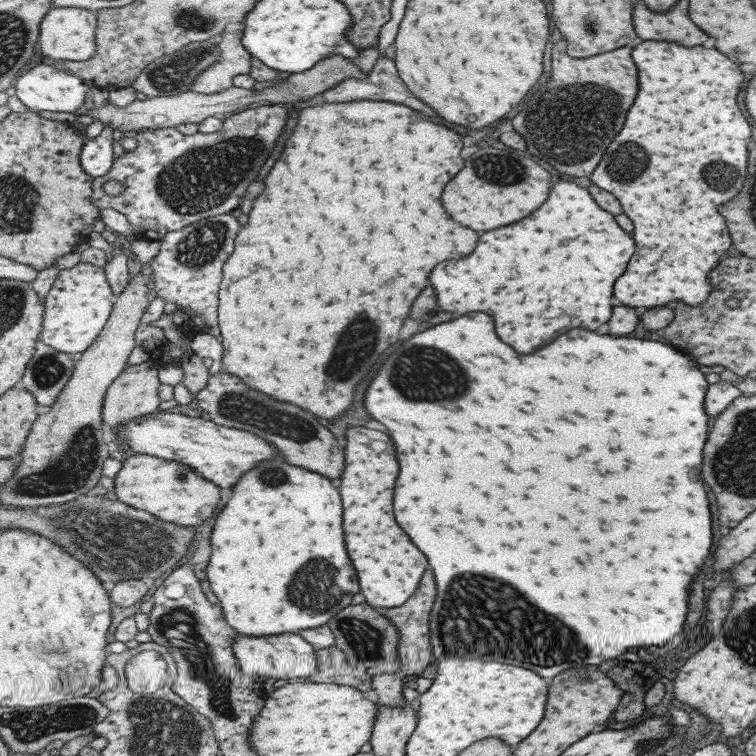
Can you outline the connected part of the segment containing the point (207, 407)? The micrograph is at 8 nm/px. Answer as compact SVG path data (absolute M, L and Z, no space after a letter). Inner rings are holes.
M220 370L211 374L207 386L195 395L197 404L205 410L213 422L231 428L251 430L255 434L263 434L269 442L279 446L287 462L293 466L303 466L307 470L315 470L325 478L337 480L345 472L345 448L339 444L335 434L327 430L311 412L269 398L257 390L247 388L237 376Z

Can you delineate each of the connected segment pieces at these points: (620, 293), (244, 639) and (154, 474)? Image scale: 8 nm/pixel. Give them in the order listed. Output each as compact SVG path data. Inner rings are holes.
M647 40L647 42L641 42L639 46L635 46L631 50L631 54L635 54L635 66L639 66L639 98L635 98L635 106L631 106L631 114L627 114L627 122L623 124L619 138L615 138L615 142L611 142L611 146L607 146L607 154L603 154L603 162L598 162L594 173L587 176L592 185L603 191L607 190L609 194L613 194L619 200L623 214L633 222L631 234L635 234L635 242L639 242L639 250L635 250L635 258L631 258L631 266L627 266L627 274L623 274L623 278L619 278L619 282L615 282L615 298L619 298L619 304L629 306L629 308L672 306L677 303L677 300L683 305L700 306L707 298L707 294L711 292L711 283L707 279L711 266L717 266L719 256L732 246L732 238L725 228L723 216L717 212L717 208L721 204L729 202L741 190L741 184L745 178L747 144L749 144L749 136L751 136L751 126L737 106L737 92L743 86L745 78L737 70L737 64L733 64L727 56L719 54L715 48L703 48L703 50L701 50L701 46L683 48L683 46L669 44L669 42Z
M285 633L277 636L245 636L239 634L234 642L234 652L243 672L256 674L262 685L266 679L293 681L294 678L309 679L320 672L318 650L301 634Z
M135 453L126 458L113 484L114 494L120 501L183 526L197 526L207 522L223 500L223 490L219 485L203 475L199 476L193 467L148 454Z

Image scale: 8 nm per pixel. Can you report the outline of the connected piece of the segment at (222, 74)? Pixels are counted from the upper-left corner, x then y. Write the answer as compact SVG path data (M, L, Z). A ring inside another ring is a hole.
M243 23L242 29L222 36L221 42L217 44L221 47L221 58L211 68L207 68L205 72L199 72L192 90L203 94L217 94L233 87L235 77L241 74L250 74L253 70L253 59L250 51L247 50L246 46L243 46L244 32L245 24Z

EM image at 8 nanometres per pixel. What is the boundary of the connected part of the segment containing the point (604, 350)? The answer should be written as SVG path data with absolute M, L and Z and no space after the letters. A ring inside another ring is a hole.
M485 312L467 314L459 320L421 332L403 342L399 352L393 352L385 360L365 402L373 418L389 428L399 450L401 476L399 490L395 492L395 514L399 514L399 524L429 556L439 584L439 598L431 614L432 652L438 664L447 658L465 656L523 668L551 668L535 672L543 674L543 678L553 678L567 670L577 669L577 666L605 667L615 663L631 648L663 646L669 638L681 632L687 614L689 584L711 554L711 512L699 472L709 422L703 408L705 390L707 382L693 358L671 346L651 340L613 338L587 330L571 330L557 338L555 344L541 348L537 354L519 356L509 344L495 336L495 320ZM465 370L467 380L459 380ZM541 650L555 654L533 654ZM497 652L505 652L507 656L497 656Z

